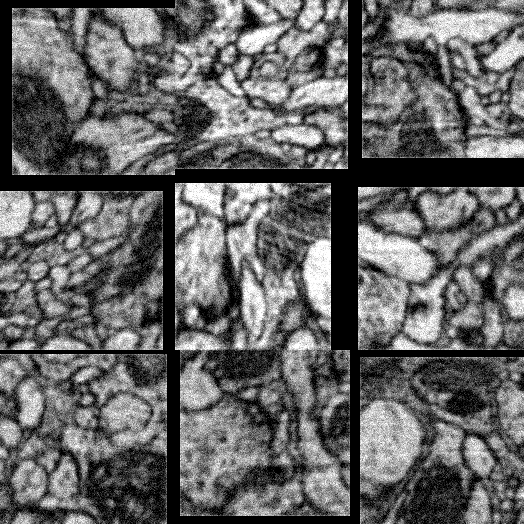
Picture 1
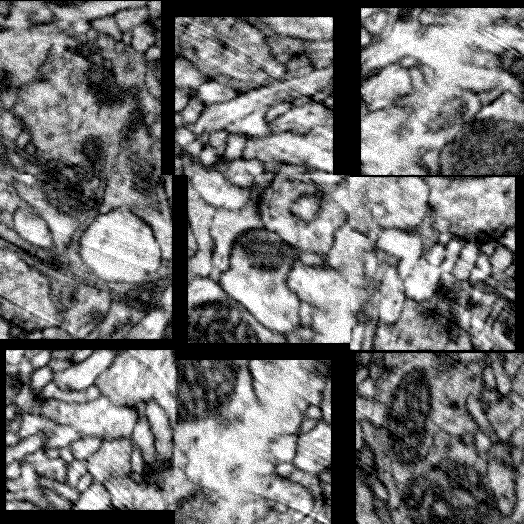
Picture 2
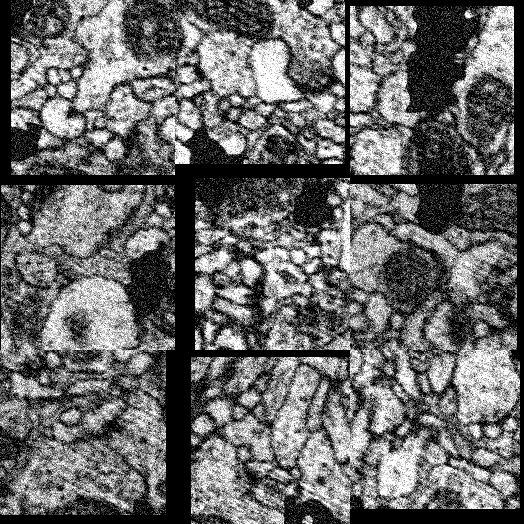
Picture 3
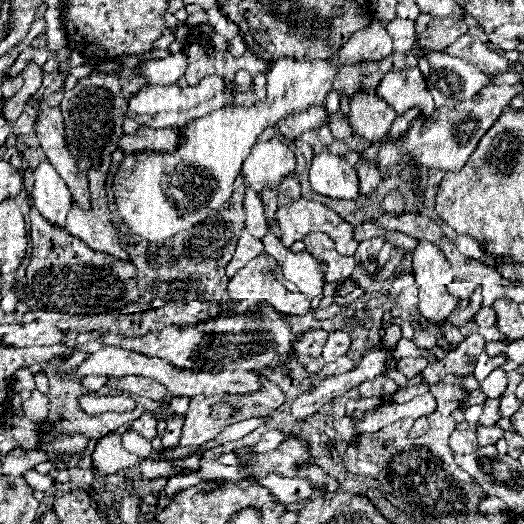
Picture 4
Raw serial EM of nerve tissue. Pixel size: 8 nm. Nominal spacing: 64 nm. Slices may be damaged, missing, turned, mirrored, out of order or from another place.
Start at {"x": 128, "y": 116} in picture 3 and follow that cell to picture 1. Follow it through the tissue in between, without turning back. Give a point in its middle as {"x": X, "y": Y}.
{"x": 48, "y": 460}

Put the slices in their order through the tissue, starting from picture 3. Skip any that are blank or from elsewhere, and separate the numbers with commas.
3, 2, 1, 4

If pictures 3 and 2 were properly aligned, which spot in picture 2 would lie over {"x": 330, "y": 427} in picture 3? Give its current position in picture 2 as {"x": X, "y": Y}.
{"x": 95, "y": 373}

